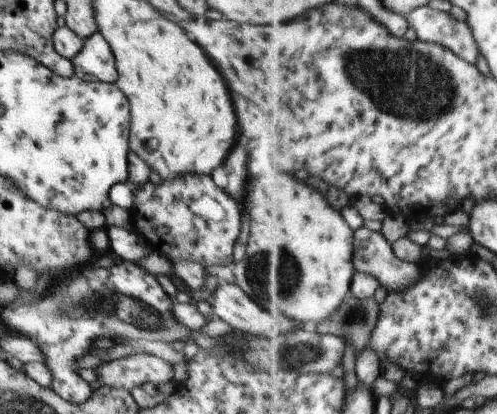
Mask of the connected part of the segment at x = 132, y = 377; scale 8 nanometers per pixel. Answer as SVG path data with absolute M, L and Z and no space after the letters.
M137 354L126 356L117 360L102 363L94 369L98 373L98 383L112 389L126 389L131 392L134 387L142 387L145 383L152 383L156 387L162 387L172 381L172 364L150 354Z

